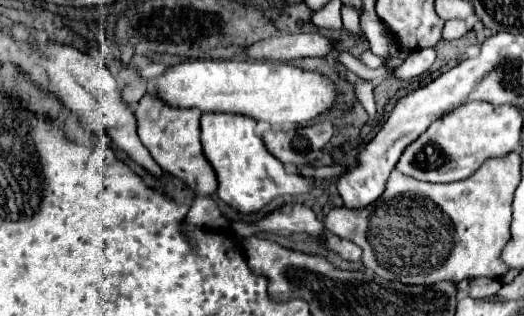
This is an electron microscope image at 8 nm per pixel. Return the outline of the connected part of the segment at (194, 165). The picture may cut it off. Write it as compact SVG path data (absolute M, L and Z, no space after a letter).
M147 93L141 97L139 107L135 111L137 125L139 125L139 139L149 149L151 157L159 163L159 167L179 179L183 179L191 189L197 191L197 197L187 213L187 221L207 227L207 229L230 228L230 222L219 211L219 205L211 201L211 193L217 189L217 177L213 173L213 167L209 161L205 161L201 145L200 119L203 113L199 109L179 109L163 103L153 93Z

